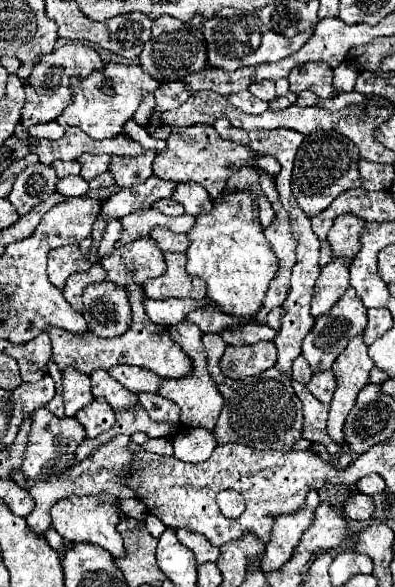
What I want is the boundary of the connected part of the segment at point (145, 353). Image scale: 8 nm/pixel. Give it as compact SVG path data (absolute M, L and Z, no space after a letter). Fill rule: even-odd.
M129 284L127 292L129 292L131 308L133 308L133 322L123 336L97 338L97 334L93 334L89 330L85 334L69 334L67 330L47 326L43 332L47 332L51 338L53 362L59 366L59 370L73 366L87 376L91 376L95 370L109 370L115 364L133 364L133 366L147 368L161 378L185 378L189 374L189 370L193 370L193 362L189 362L189 356L181 350L181 346L177 346L171 340L169 330L165 326L153 324L147 318L145 310L143 310L143 298L145 298L143 288L137 284Z

